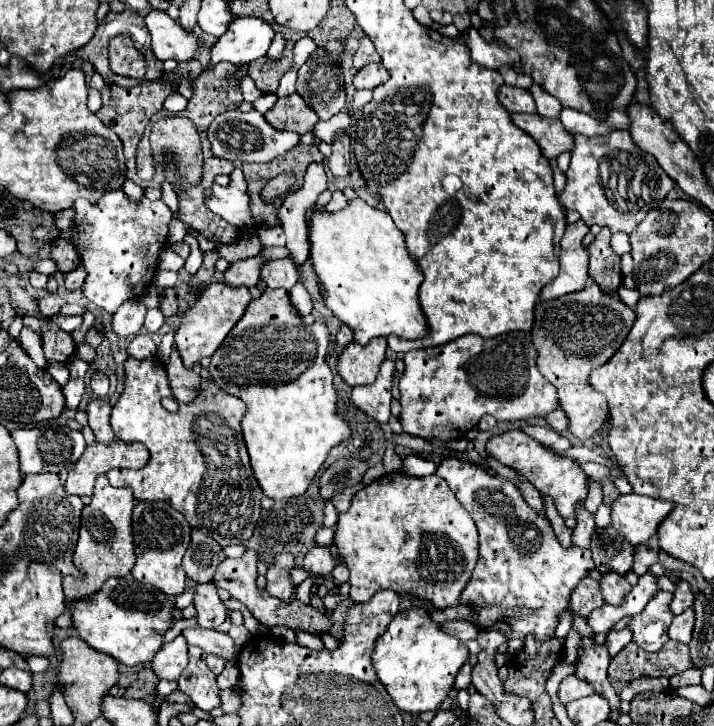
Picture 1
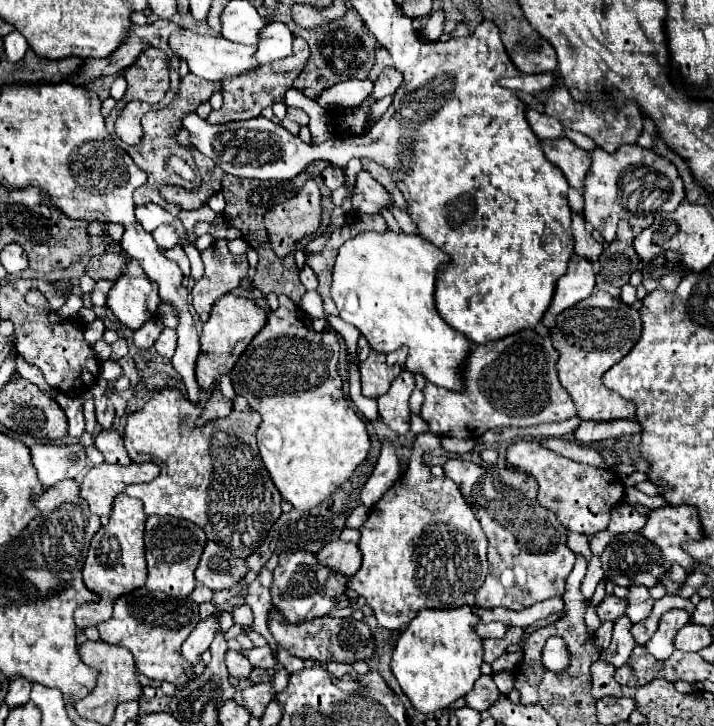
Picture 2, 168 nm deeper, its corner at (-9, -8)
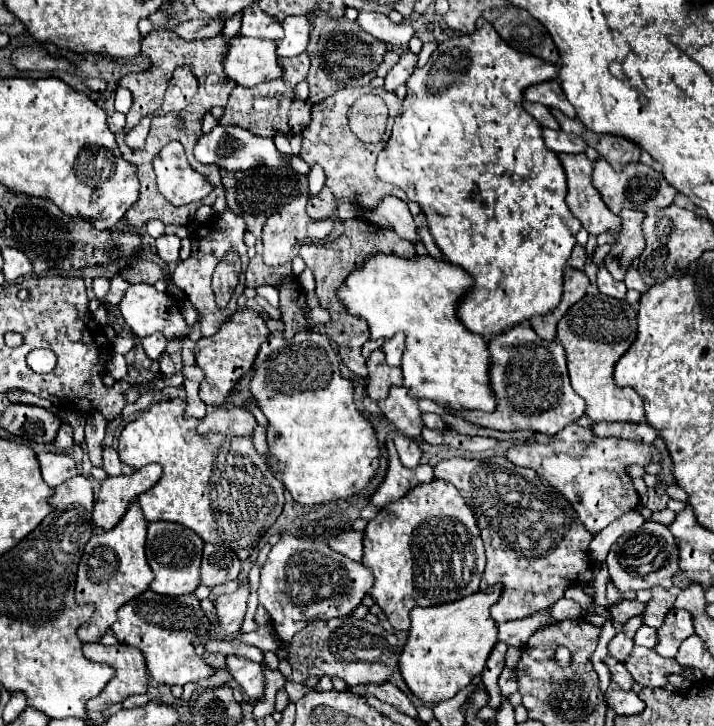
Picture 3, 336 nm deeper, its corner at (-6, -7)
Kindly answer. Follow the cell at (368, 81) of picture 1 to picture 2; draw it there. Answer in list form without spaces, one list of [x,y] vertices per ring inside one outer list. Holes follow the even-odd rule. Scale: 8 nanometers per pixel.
[[[385,68],[373,86],[371,98],[381,100],[389,94],[395,94],[395,90],[401,86],[401,82],[403,82],[403,76],[395,68]]]

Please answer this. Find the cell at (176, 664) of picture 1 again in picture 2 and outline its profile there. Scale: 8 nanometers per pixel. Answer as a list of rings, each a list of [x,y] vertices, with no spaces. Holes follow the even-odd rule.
[[[217,618],[201,620],[201,622],[195,626],[195,630],[189,634],[189,638],[183,642],[181,656],[185,656],[185,660],[191,662],[191,664],[199,662],[201,654],[209,648],[209,644],[211,644],[217,628],[219,628]]]

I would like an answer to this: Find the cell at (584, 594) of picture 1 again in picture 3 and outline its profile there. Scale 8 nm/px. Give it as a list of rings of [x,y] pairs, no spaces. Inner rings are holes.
[[[622,601],[622,603],[618,603],[616,607],[612,607],[610,613],[612,613],[612,617],[614,617],[614,623],[626,623],[630,617],[642,615],[644,607],[646,607],[646,605],[640,603],[640,601]]]

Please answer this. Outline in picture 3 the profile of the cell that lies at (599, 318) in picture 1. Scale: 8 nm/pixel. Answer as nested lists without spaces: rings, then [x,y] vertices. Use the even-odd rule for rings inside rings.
[[[586,295],[566,311],[558,321],[558,335],[568,357],[568,371],[574,391],[586,401],[586,415],[600,423],[640,423],[644,407],[638,393],[628,387],[618,387],[614,381],[614,365],[636,339],[636,311],[624,299],[606,295]]]

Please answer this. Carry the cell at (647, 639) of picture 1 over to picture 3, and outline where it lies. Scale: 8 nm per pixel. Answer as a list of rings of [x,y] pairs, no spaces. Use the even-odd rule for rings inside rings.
[[[672,609],[664,621],[664,625],[658,629],[658,645],[654,651],[662,657],[674,657],[678,653],[678,647],[684,639],[688,639],[694,633],[694,621],[688,611]]]

